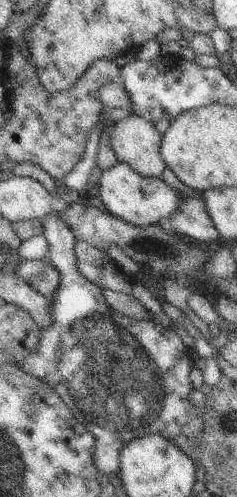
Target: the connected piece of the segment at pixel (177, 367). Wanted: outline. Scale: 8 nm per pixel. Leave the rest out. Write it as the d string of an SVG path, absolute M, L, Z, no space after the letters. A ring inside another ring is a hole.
M57 203L56 209L41 220L43 233L49 241L47 256L61 275L61 285L53 293L49 305L53 325L41 331L39 345L21 366L25 373L49 384L67 404L75 419L95 437L93 461L98 471L107 476L109 473L119 474L120 451L137 437L159 434L174 442L175 436L183 434L201 439L204 420L195 414L193 403L189 401L193 391L190 371L195 362L194 353L171 328L152 321L135 321L111 309L103 290L79 273L74 251L77 239L61 219L60 208L62 205Z

